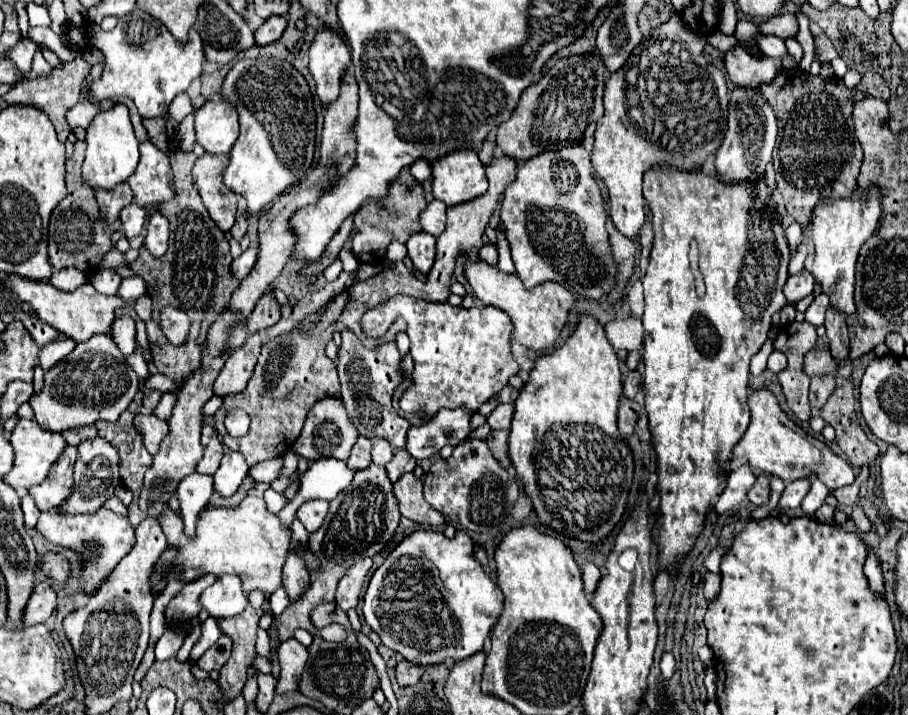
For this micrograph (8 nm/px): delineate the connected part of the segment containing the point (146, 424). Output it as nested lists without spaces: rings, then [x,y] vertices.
[[[149,413],[149,415],[137,415],[137,417],[133,419],[133,425],[135,425],[135,429],[139,431],[139,435],[143,437],[145,449],[147,449],[151,455],[155,455],[155,453],[159,451],[161,441],[163,441],[165,435],[169,433],[167,421],[161,421],[161,419],[157,419],[155,415]]]

